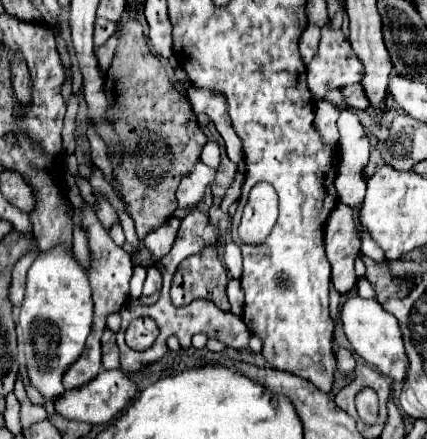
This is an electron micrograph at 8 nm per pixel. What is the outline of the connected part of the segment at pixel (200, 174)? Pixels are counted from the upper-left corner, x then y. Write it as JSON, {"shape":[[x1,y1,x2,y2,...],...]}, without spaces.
{"shape":[[199,160,197,166,193,168,193,172,187,174,187,176,181,180,181,184,179,184,179,190,177,190,179,208,189,210,189,208,193,208,195,204,199,204,201,198,203,198,203,190,213,182,215,172,217,172,217,170,205,166,205,164]]}

